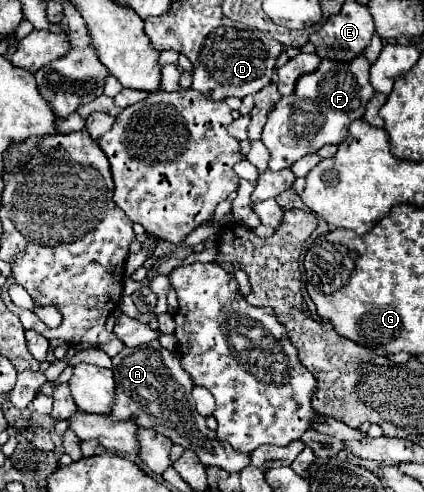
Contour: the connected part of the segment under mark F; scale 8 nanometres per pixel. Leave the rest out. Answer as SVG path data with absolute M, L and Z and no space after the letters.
M358 54L350 62L336 62L324 58L318 72L302 74L296 82L294 94L282 96L268 114L268 122L262 130L262 142L270 152L270 170L290 168L306 154L318 152L326 144L342 144L348 136L348 126L366 112L366 104L374 96L374 88L368 80L370 62L364 54Z

